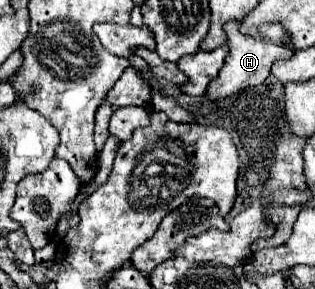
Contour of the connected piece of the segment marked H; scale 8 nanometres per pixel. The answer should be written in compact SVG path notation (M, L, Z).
M239 21L225 23L225 33L229 37L229 41L227 41L227 45L229 45L227 61L223 63L223 67L219 71L219 77L215 77L215 81L211 81L209 87L207 87L207 97L215 99L215 101L231 97L231 95L235 95L235 93L239 93L239 91L243 91L247 87L261 85L269 77L273 61L277 61L277 59L289 59L293 55L291 47L281 45L281 41L285 39L285 29L281 25L265 25L261 29L261 33L269 41L259 41L259 39L247 41L247 35L241 35L241 31L239 31Z

